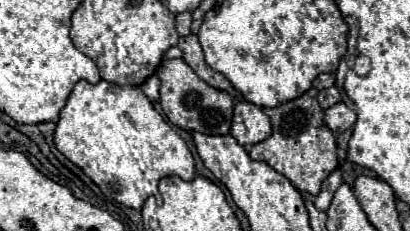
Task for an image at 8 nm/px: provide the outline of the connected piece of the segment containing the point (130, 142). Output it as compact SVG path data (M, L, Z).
M79 80L59 114L55 128L55 146L65 158L79 166L107 198L113 198L119 204L135 210L141 210L145 200L155 194L161 178L181 176L187 182L195 178L195 162L185 140L163 120L163 116L153 108L139 86L115 86L105 80L101 80L99 84L89 84L85 80Z

